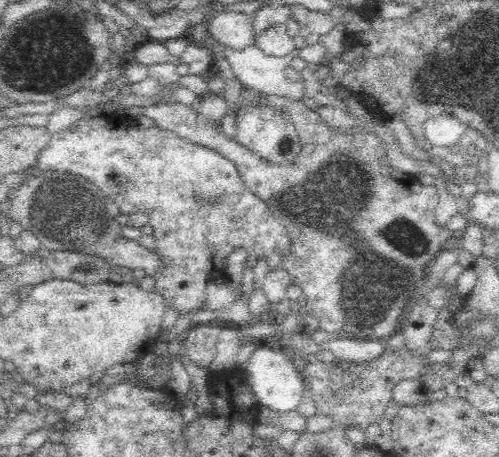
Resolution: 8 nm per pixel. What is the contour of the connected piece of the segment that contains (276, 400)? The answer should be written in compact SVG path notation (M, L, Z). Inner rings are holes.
M274 345L257 347L247 360L244 375L248 386L252 388L254 396L258 399L259 406L268 406L270 410L278 412L297 411L306 390L299 373L299 366L288 357L278 355Z

